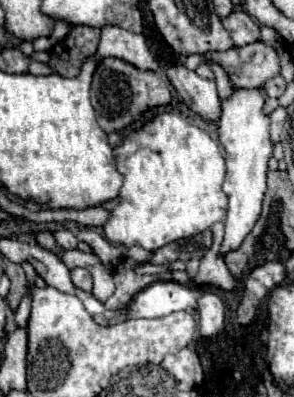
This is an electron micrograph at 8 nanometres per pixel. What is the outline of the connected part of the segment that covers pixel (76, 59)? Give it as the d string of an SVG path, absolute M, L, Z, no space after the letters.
M72 26L72 32L64 42L52 48L50 66L64 78L78 76L82 64L94 56L100 40L100 28Z

